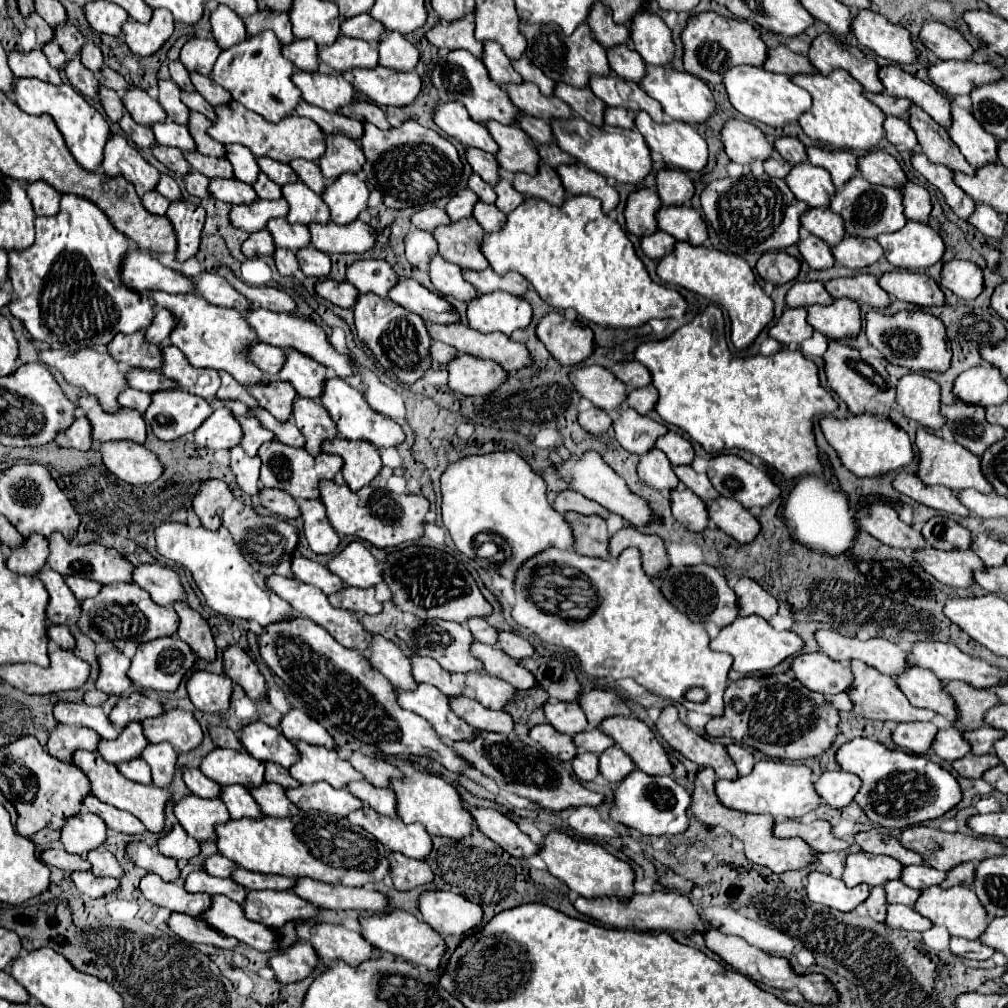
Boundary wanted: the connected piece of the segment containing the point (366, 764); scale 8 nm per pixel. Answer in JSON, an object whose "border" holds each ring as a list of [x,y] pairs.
{"border":[[[357,752],[351,756],[351,764],[355,770],[359,770],[363,774],[363,778],[367,782],[371,782],[373,786],[379,786],[379,788],[389,788],[391,780],[405,778],[403,772],[397,770],[397,766],[391,766],[385,760],[375,760],[375,758],[357,754]]]}

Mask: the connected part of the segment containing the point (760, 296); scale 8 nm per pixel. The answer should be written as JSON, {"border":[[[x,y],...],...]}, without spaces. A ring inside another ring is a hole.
{"border":[[[677,242],[675,250],[659,262],[657,276],[665,284],[687,288],[717,306],[723,306],[731,318],[731,340],[737,350],[751,346],[759,332],[773,320],[773,300],[763,292],[751,266],[741,256],[723,254],[707,246],[699,248],[687,242]]]}

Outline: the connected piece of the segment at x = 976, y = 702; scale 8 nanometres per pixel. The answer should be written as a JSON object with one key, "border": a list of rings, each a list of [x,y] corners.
{"border":[[[949,682],[943,686],[943,690],[953,698],[955,708],[957,708],[957,720],[955,728],[957,730],[975,730],[983,726],[983,714],[999,704],[995,694],[991,690],[977,690],[973,686],[967,686],[963,682]]]}

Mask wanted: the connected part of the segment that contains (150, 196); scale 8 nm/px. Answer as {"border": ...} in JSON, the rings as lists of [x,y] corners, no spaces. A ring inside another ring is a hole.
{"border":[[[149,190],[143,198],[143,206],[151,212],[151,214],[165,214],[165,210],[167,210],[167,206],[169,206],[169,200],[167,198],[163,198],[157,190]]]}

